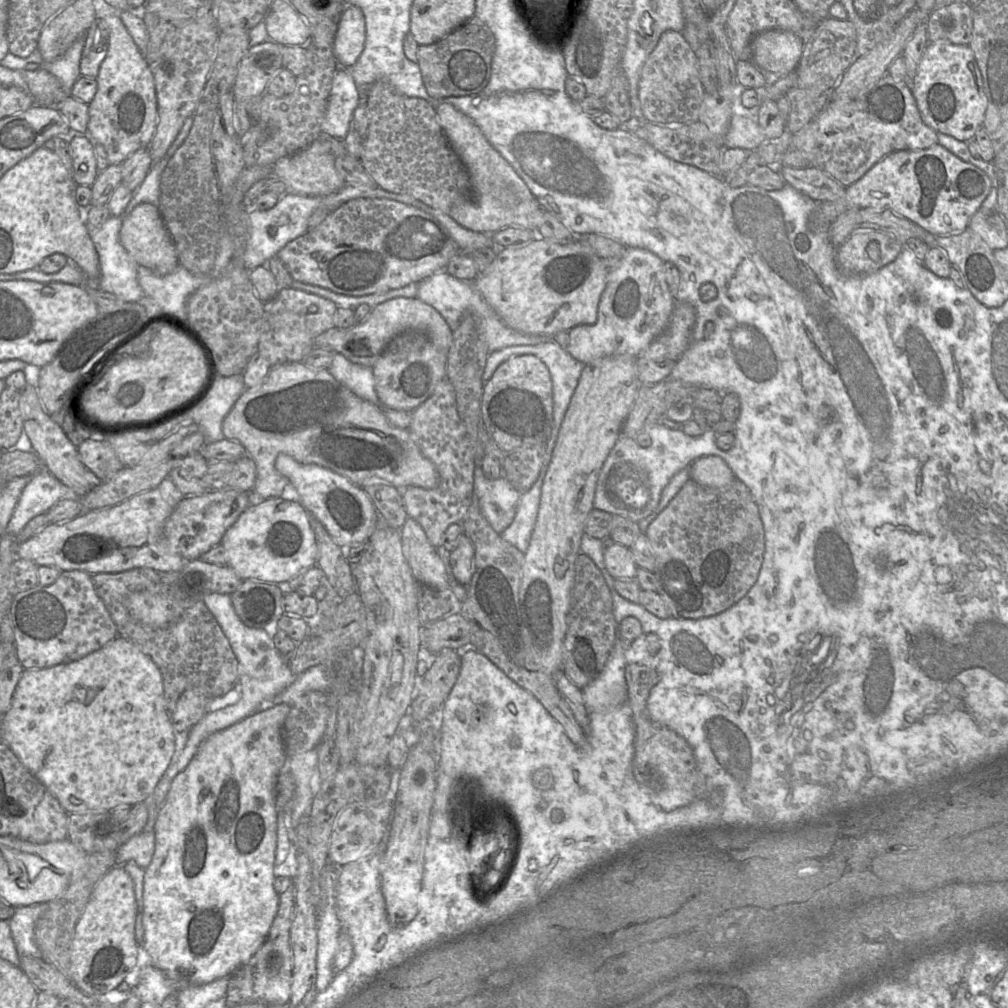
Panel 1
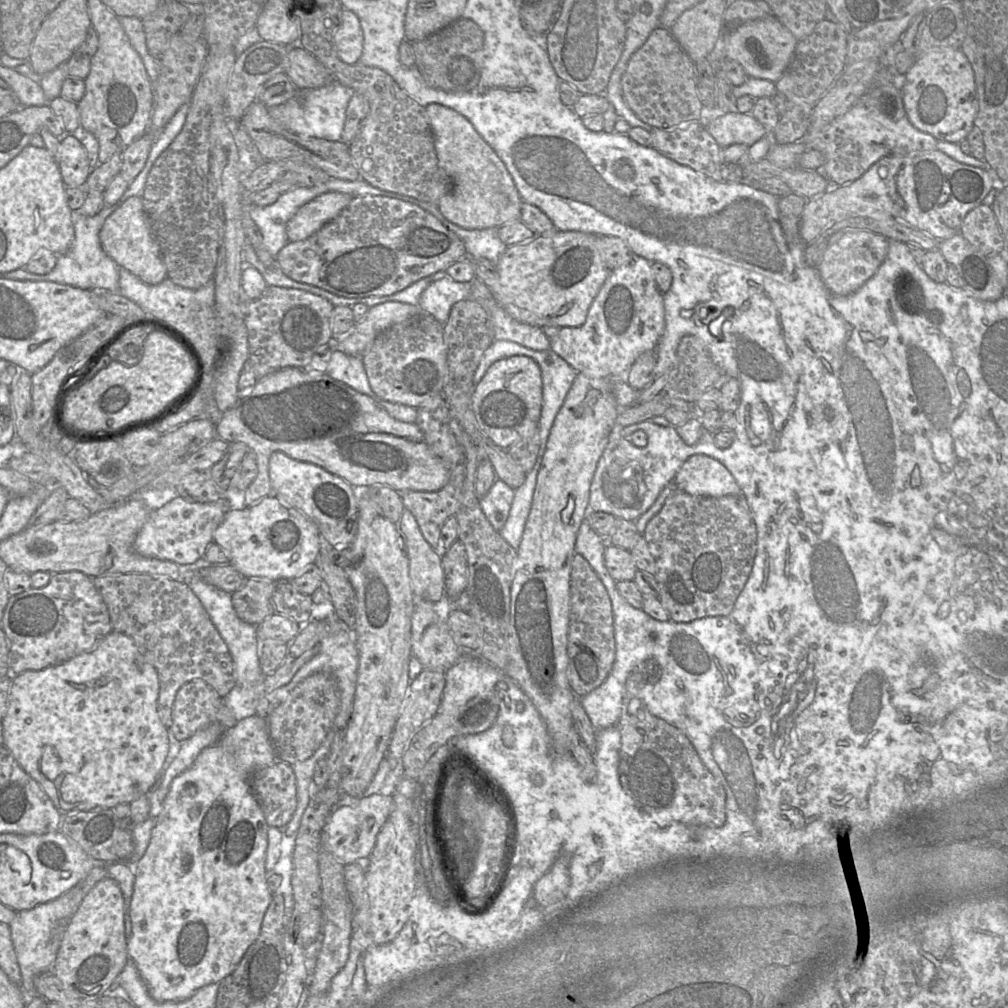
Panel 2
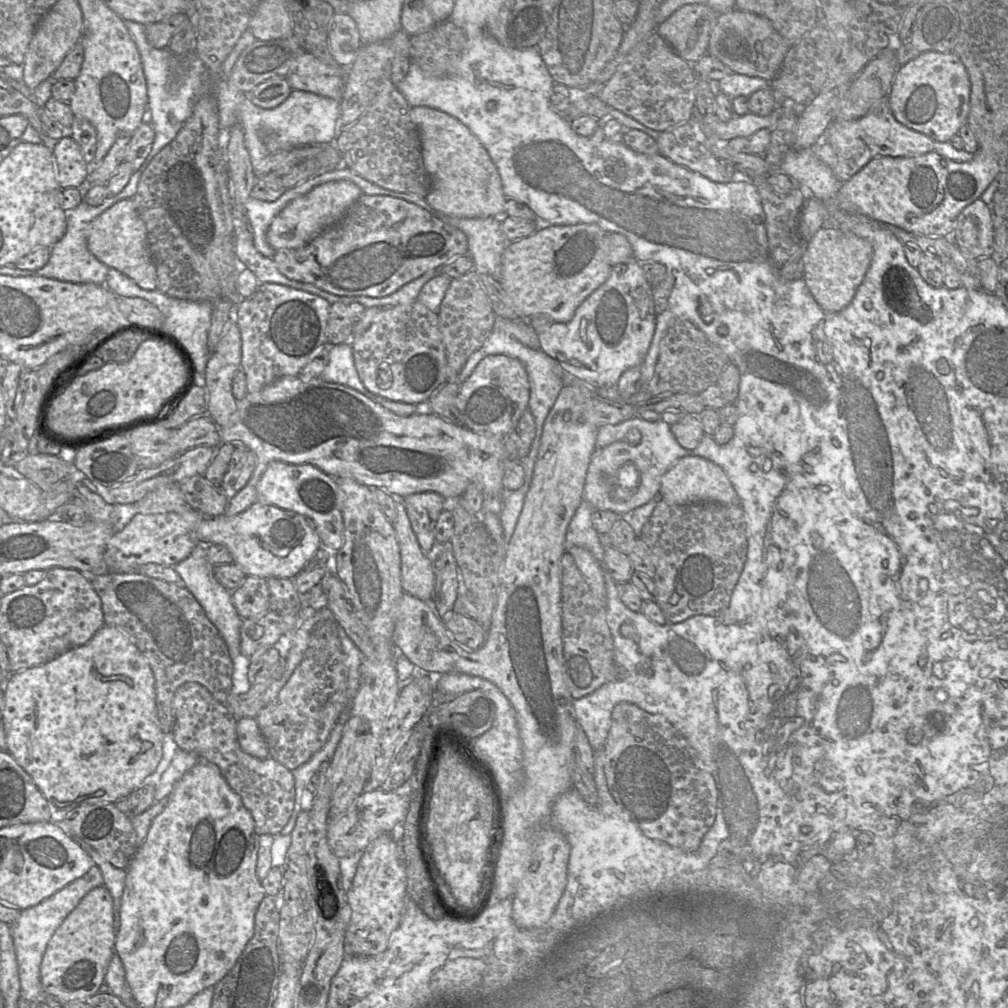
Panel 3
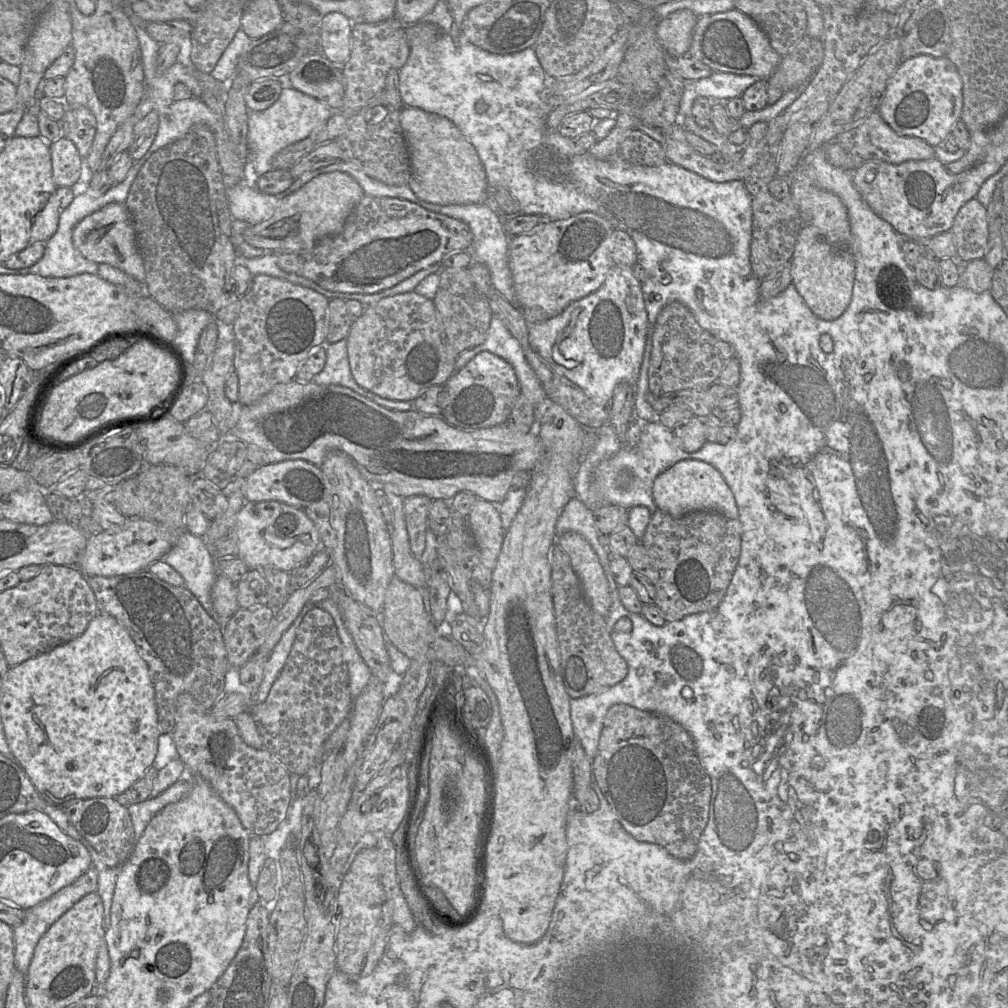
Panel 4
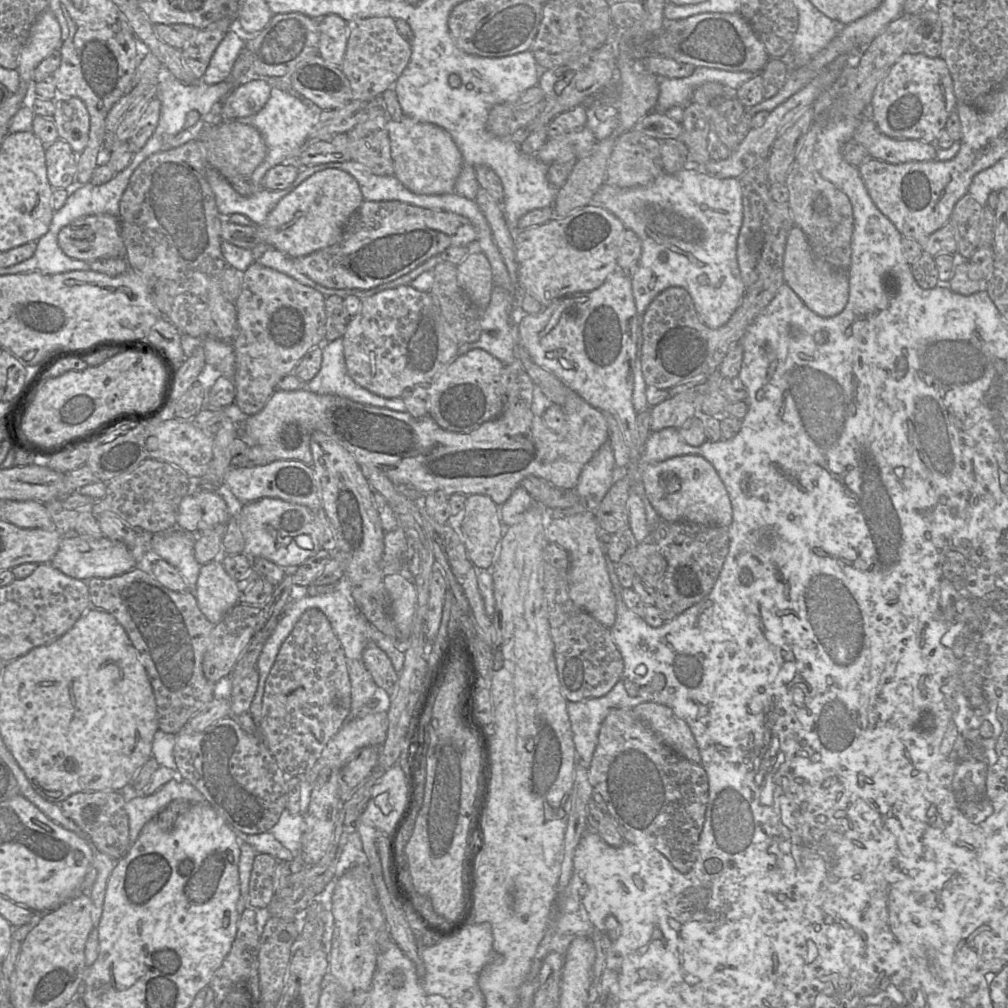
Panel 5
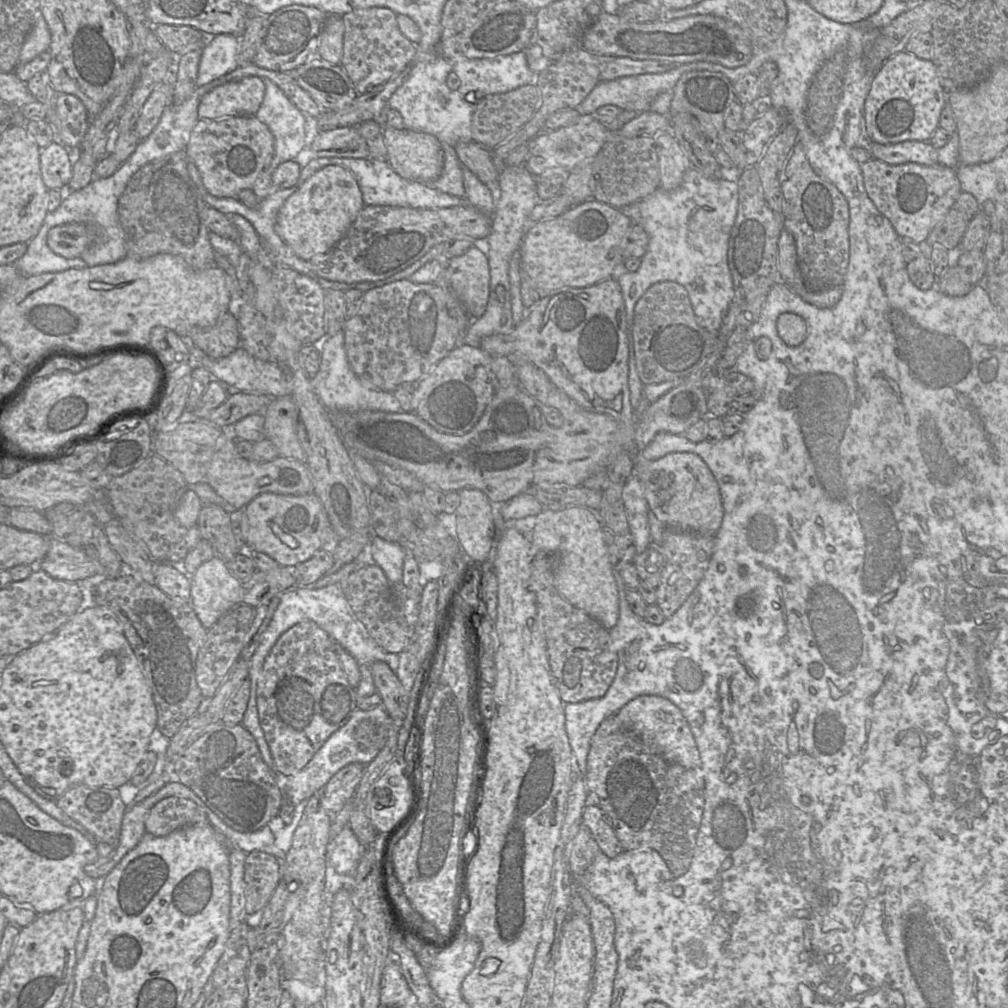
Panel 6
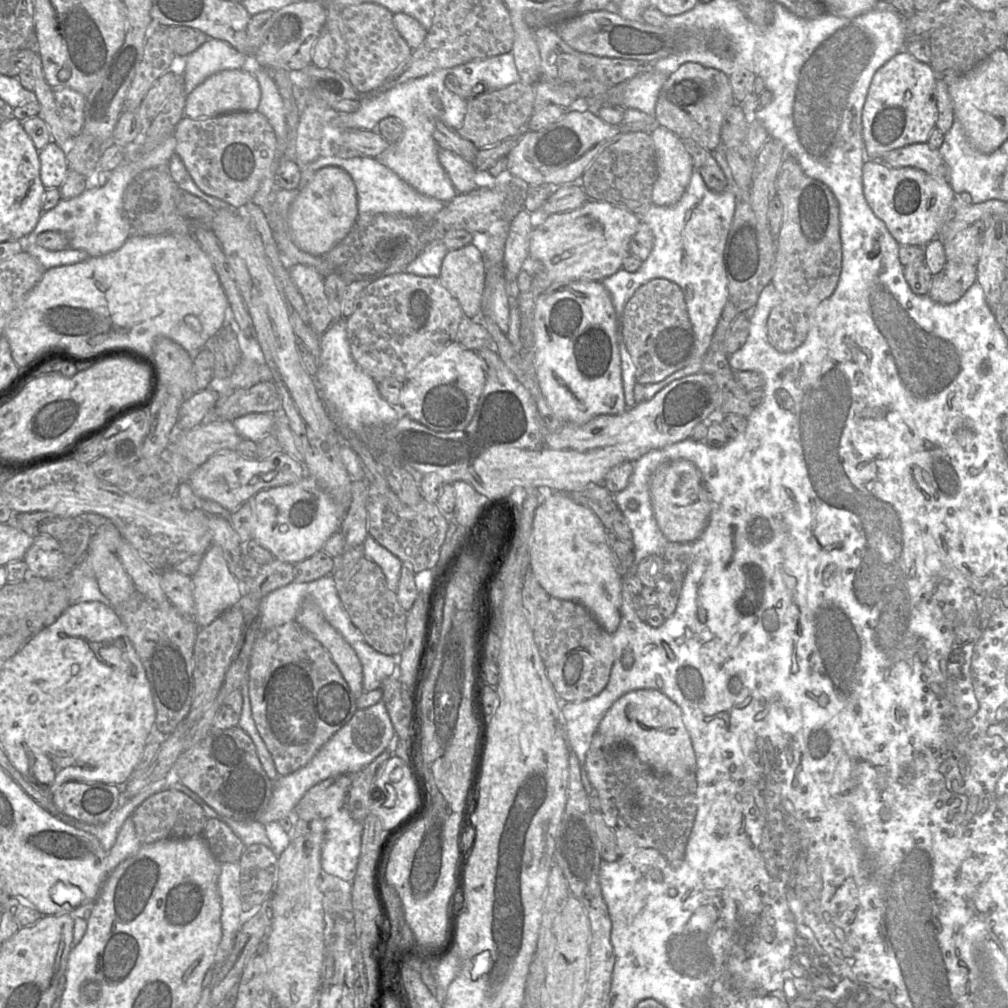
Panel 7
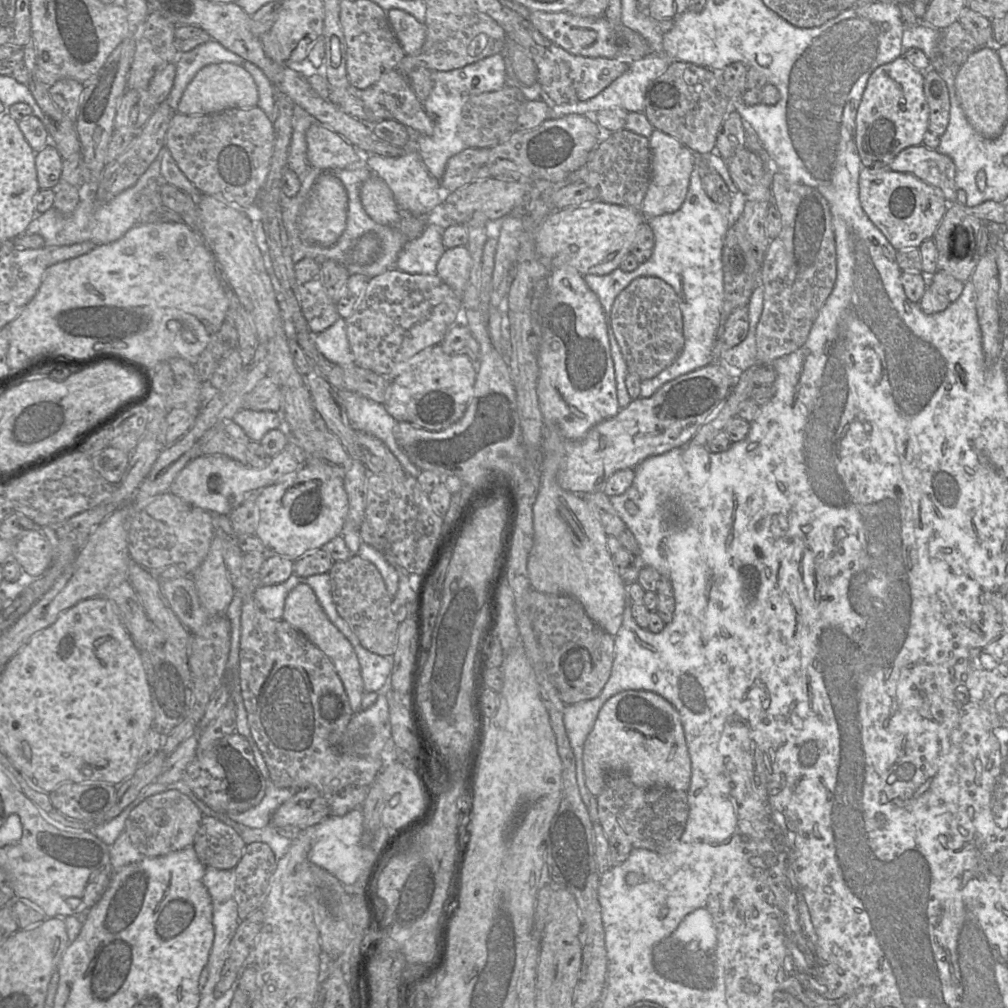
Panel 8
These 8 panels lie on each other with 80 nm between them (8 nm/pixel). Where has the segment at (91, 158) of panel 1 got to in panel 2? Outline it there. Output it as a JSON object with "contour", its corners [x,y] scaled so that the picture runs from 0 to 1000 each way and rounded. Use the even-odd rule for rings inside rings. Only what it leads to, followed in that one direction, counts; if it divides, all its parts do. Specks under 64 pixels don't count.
{"contour":[[[70,134],[60,139],[55,156],[65,187],[82,187],[90,171],[86,150],[80,141]]]}

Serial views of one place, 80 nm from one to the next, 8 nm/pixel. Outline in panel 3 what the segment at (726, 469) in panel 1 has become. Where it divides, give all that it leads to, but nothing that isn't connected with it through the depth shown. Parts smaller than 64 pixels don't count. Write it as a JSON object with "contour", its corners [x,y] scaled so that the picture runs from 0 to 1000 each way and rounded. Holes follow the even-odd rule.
{"contour":[[[678,453],[656,475],[654,494],[665,501],[691,498],[710,498],[717,501],[733,501],[734,494],[718,466],[696,453]]]}

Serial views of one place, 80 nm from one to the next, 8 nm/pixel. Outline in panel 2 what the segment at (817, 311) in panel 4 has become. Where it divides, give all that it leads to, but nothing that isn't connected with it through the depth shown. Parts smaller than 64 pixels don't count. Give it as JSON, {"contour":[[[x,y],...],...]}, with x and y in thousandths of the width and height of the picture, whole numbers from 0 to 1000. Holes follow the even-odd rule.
{"contour":[[[864,229],[837,231],[823,242],[810,265],[814,278],[827,293],[840,294],[853,287],[871,268],[879,256],[882,237]]]}

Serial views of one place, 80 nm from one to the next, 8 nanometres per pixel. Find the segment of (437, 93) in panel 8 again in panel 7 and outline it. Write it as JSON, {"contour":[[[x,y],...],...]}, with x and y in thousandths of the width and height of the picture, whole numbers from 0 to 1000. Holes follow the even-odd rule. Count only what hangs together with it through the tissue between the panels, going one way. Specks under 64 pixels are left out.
{"contour":[[[440,147],[435,148],[435,159],[454,191],[465,191],[475,187],[469,163]]]}

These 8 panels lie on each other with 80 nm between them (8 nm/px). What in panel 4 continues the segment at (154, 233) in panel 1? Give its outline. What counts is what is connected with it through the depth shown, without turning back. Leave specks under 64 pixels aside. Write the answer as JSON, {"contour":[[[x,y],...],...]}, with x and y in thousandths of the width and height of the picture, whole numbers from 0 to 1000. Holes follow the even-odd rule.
{"contour":[[[110,201],[85,214],[73,225],[71,240],[74,247],[86,258],[111,263],[138,281],[144,279],[144,267],[135,239],[130,214],[123,201]]]}

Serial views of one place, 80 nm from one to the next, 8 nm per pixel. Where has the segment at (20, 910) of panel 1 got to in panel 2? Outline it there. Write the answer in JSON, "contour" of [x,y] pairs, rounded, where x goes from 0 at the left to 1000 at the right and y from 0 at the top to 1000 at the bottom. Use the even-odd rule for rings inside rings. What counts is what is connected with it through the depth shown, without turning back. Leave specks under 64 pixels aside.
{"contour":[[[94,857],[86,870],[67,885],[52,894],[17,905],[9,917],[11,932],[21,963],[21,981],[26,990],[38,987],[34,979],[35,969],[44,963],[53,963],[57,943],[70,910],[89,883],[106,869],[105,858]]]}

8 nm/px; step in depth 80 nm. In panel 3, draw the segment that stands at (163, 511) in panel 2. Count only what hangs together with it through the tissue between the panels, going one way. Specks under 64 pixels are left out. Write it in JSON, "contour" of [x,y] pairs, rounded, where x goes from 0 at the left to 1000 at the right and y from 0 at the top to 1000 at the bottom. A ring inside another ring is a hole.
{"contour":[[[191,504],[184,508],[133,511],[106,539],[103,559],[107,568],[136,567],[139,562],[148,559],[172,563],[186,554],[197,539],[194,525],[201,513]]]}

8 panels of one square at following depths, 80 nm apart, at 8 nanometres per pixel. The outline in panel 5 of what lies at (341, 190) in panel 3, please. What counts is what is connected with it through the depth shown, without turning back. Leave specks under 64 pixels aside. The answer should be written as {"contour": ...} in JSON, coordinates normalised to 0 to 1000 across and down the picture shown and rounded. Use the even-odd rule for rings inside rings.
{"contour":[[[324,167],[312,172],[280,196],[261,222],[243,224],[223,216],[219,222],[219,236],[247,248],[261,241],[289,256],[305,254],[335,241],[345,217],[360,199],[357,185],[349,174]]]}

